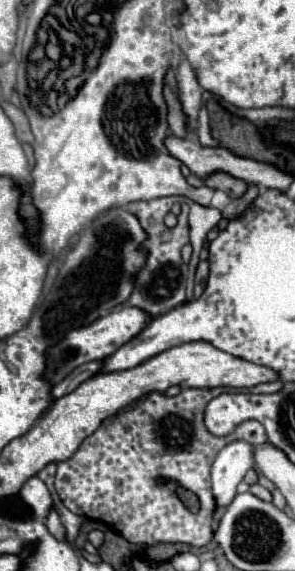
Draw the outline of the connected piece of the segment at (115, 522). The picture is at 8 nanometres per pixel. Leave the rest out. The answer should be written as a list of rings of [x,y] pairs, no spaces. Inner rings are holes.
[[[184,389],[174,397],[150,393],[128,409],[102,421],[96,433],[86,437],[70,459],[58,463],[56,491],[62,503],[76,515],[104,519],[130,543],[152,545],[164,541],[204,547],[212,541],[210,523],[216,505],[210,485],[210,465],[216,453],[238,439],[244,439],[254,447],[266,441],[266,431],[258,421],[244,421],[226,437],[214,437],[206,431],[202,421],[206,403],[220,393],[234,391],[244,389]],[[158,477],[168,477],[172,483],[158,485]],[[176,485],[182,485],[200,497],[198,513],[188,513],[174,495]]]

